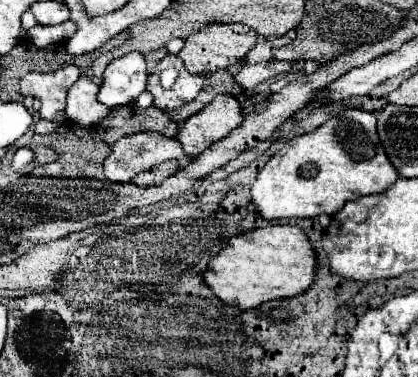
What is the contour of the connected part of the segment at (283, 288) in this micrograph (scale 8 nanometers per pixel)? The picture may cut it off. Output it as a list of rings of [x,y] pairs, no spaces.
[[[273,225],[229,239],[223,253],[211,259],[205,281],[223,303],[245,311],[273,299],[303,295],[313,285],[315,269],[317,255],[305,231],[299,225]]]

